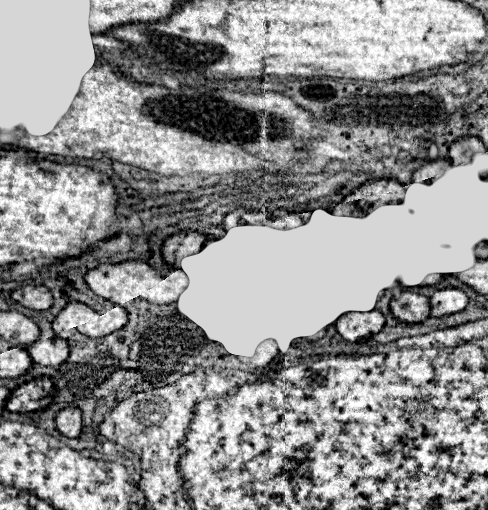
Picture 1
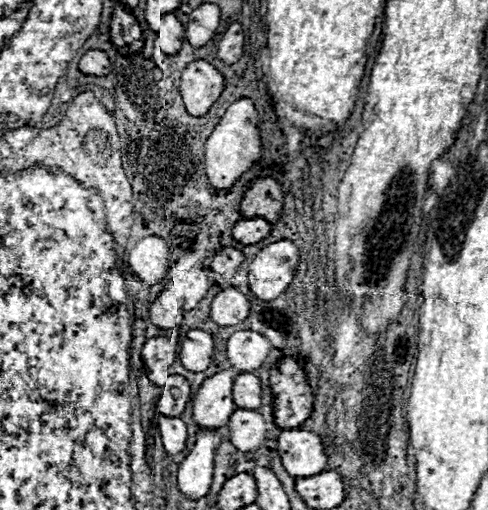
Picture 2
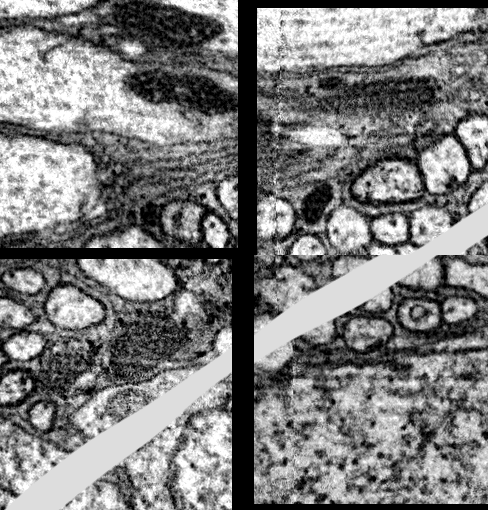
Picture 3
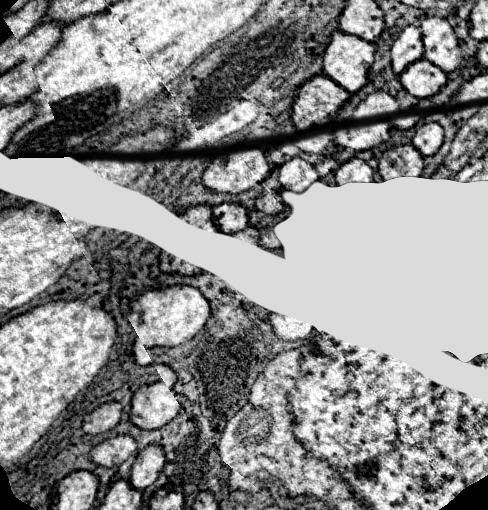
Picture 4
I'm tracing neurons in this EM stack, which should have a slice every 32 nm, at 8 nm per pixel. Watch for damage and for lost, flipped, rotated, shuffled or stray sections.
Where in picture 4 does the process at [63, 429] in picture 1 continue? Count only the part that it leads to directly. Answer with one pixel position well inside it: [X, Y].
[207, 508]

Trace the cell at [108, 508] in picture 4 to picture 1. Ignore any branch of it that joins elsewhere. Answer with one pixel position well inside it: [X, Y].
[10, 361]

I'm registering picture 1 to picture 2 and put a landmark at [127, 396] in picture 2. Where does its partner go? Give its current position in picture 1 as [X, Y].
[399, 351]

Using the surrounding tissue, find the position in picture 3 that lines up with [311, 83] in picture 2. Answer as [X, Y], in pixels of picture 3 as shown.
[57, 186]

